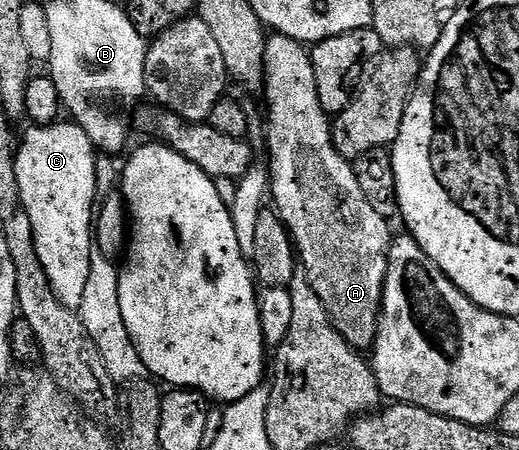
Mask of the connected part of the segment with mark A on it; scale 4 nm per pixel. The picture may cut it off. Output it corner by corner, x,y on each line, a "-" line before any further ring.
272,34
264,42
264,86
262,96
268,99
268,108
266,107
266,149
268,148
268,163
266,168
270,173
270,196
274,201
276,199
275,215
279,216
280,221
288,227
288,232
292,235
294,247
298,257
299,267
303,275
308,277
310,286
318,298
322,298
322,306
330,314
333,326
346,338
350,347
357,350
371,349
376,342
376,327
380,321
380,303
384,297
384,279
388,269
388,248
393,242
394,232
391,232
390,222
382,218
382,214
371,208
370,202
366,202
366,194
362,194
362,186
358,186
358,178
354,178
352,165
345,156
340,155
332,144
332,126
329,113
324,111
322,102
318,102
318,92
314,82
314,70
312,58
309,49
298,43
294,38
286,38
279,34

